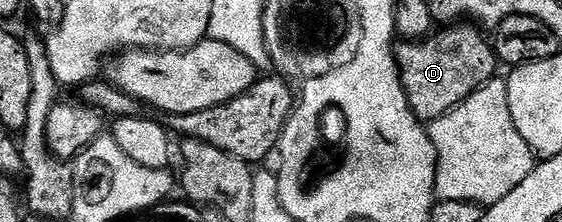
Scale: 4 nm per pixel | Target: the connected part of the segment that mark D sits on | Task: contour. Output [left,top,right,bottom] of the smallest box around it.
[395,22,499,122]

